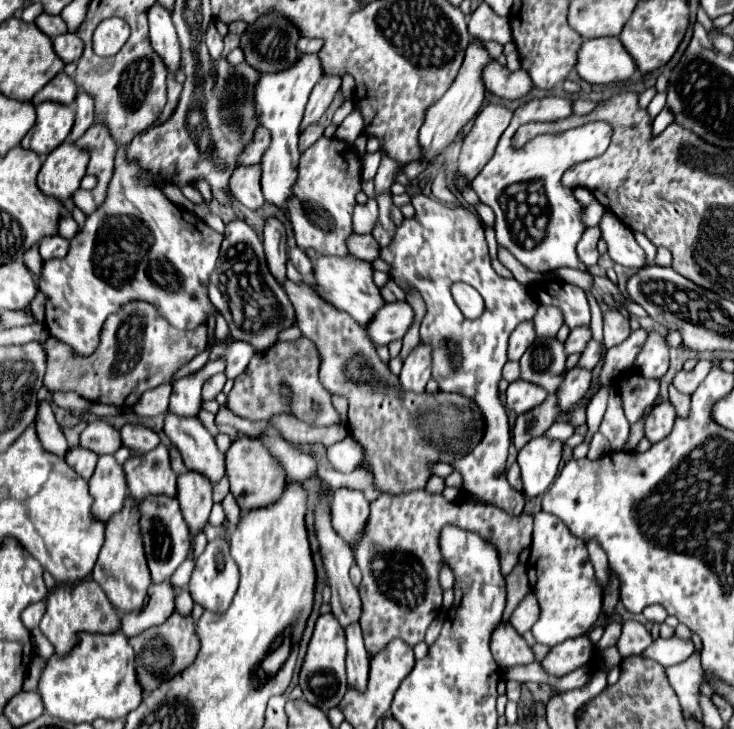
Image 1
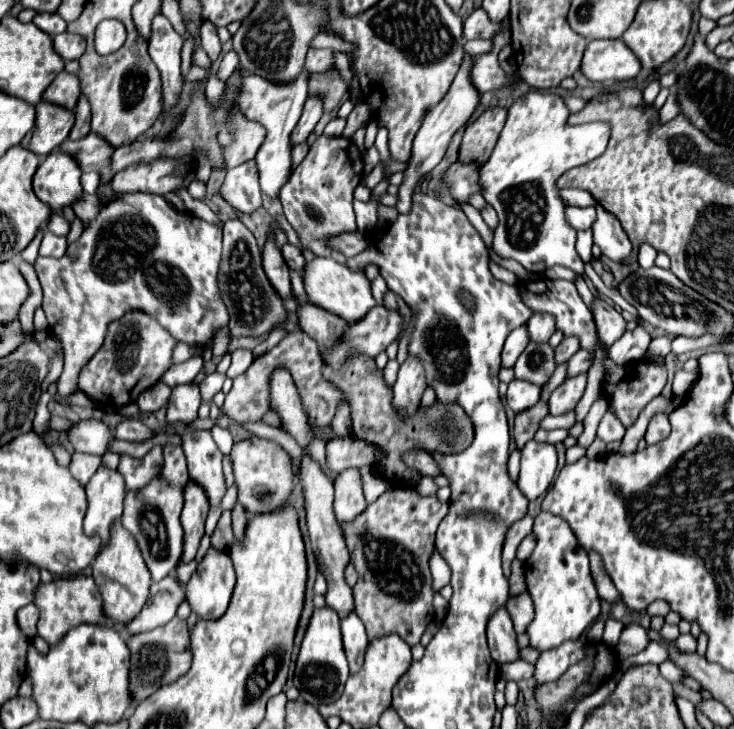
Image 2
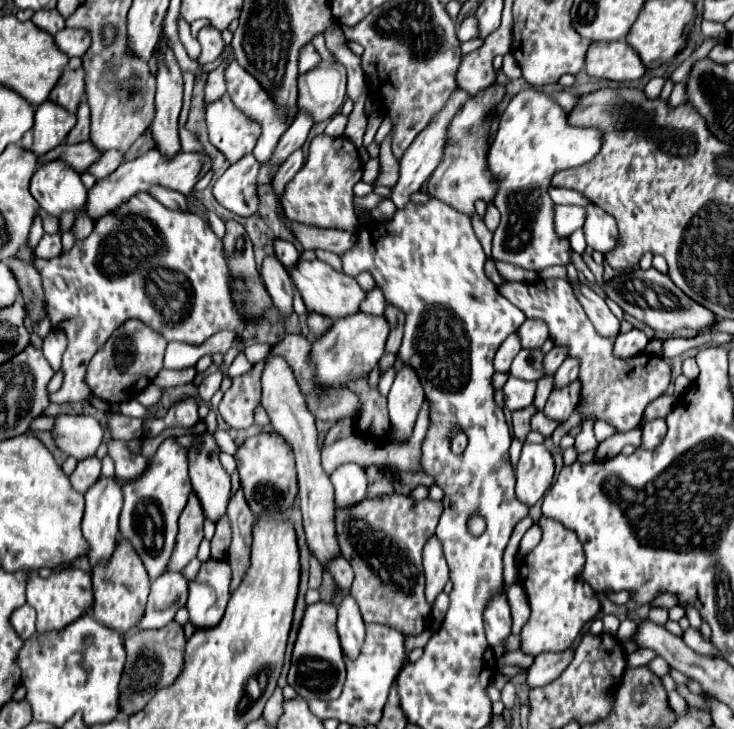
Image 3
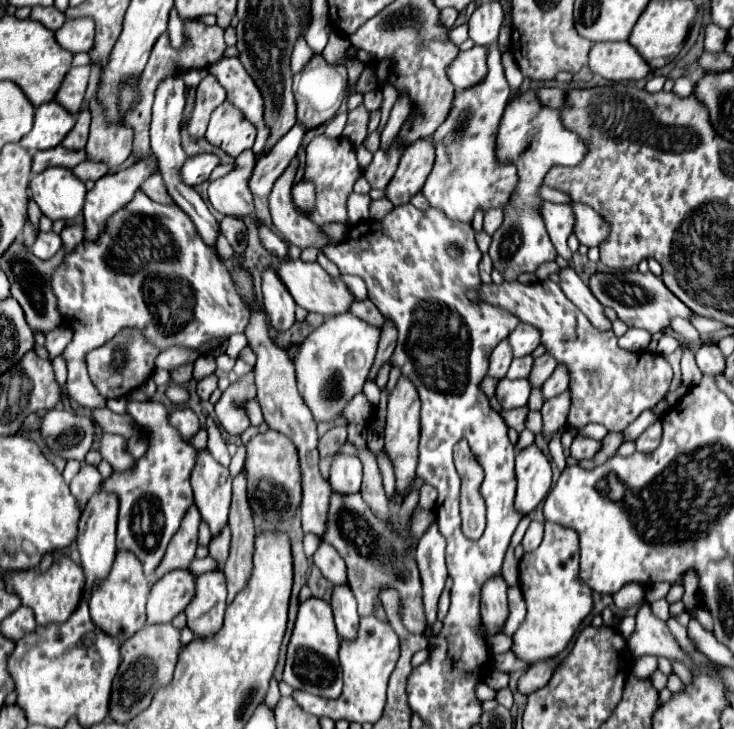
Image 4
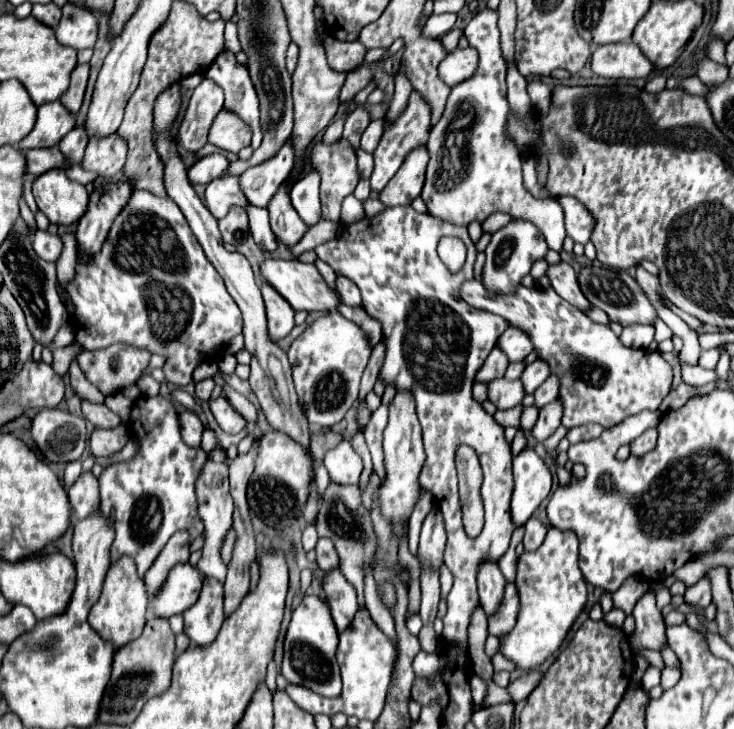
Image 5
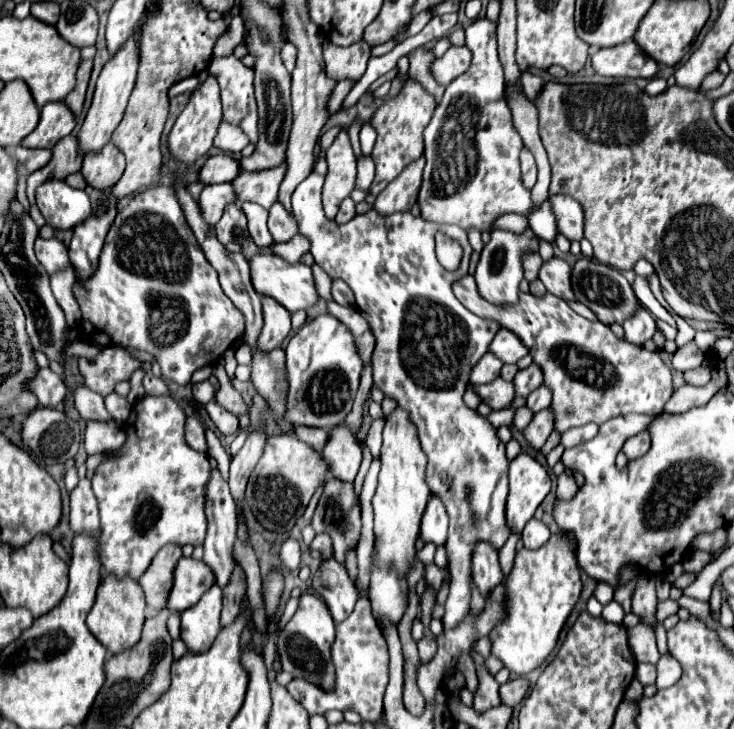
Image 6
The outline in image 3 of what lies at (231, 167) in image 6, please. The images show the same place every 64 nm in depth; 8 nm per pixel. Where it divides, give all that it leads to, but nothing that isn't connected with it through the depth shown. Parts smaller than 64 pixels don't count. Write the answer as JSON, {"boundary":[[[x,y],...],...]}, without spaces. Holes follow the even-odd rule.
{"boundary":[[[148,150],[146,154],[138,156],[136,160],[122,164],[114,174],[96,182],[96,186],[88,192],[88,212],[94,220],[98,220],[106,212],[112,212],[120,204],[124,204],[134,194],[148,192],[152,186],[164,186],[164,188],[176,190],[180,194],[190,194],[190,190],[198,182],[198,178],[210,170],[210,164],[212,164],[210,158],[202,156],[202,154],[180,152],[180,156],[176,156],[176,160],[164,160],[164,156],[160,156],[160,152]]]}

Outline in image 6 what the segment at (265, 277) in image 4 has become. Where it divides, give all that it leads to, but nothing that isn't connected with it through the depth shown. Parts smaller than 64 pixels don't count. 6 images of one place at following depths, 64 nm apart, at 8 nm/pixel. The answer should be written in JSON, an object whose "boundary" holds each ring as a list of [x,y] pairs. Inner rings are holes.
{"boundary":[[[270,296],[262,298],[264,304],[264,328],[260,332],[258,346],[266,352],[278,348],[290,332],[290,314],[282,304],[276,304]]]}

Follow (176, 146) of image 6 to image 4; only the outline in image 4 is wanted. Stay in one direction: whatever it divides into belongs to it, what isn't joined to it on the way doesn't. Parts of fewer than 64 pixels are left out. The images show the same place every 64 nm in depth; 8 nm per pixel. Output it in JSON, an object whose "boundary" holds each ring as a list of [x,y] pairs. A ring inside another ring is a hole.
{"boundary":[[[208,74],[200,86],[196,88],[196,106],[192,112],[192,120],[188,122],[188,132],[194,138],[204,136],[206,126],[208,126],[208,118],[212,114],[212,108],[216,108],[218,104],[222,104],[226,100],[226,92],[220,86],[220,82],[216,80],[216,76]]]}

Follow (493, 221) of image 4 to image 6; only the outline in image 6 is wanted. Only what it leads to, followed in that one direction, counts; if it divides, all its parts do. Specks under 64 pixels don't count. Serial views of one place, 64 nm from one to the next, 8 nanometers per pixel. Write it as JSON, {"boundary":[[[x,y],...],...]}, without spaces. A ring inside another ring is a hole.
{"boundary":[[[504,214],[504,216],[500,216],[500,218],[496,218],[494,220],[494,224],[496,224],[496,228],[504,228],[504,230],[524,230],[524,228],[528,228],[528,220],[526,220],[526,216],[522,216],[522,214]]]}

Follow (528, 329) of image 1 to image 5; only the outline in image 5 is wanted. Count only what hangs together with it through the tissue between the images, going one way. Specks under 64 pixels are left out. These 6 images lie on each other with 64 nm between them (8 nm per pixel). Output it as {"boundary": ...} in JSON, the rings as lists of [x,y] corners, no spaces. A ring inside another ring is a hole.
{"boundary":[[[494,348],[490,352],[490,356],[486,358],[484,366],[480,368],[480,372],[476,374],[478,382],[492,382],[496,378],[504,376],[504,368],[508,368],[508,356],[504,356],[504,352],[500,352],[500,348]]]}

